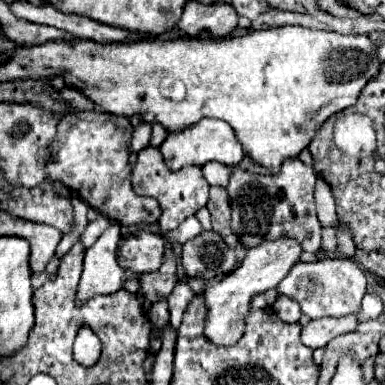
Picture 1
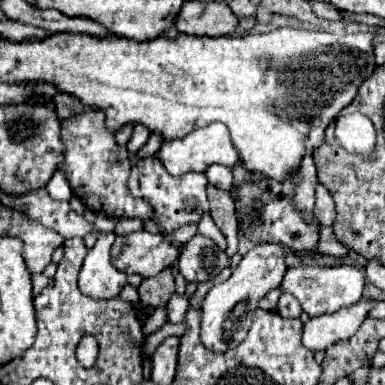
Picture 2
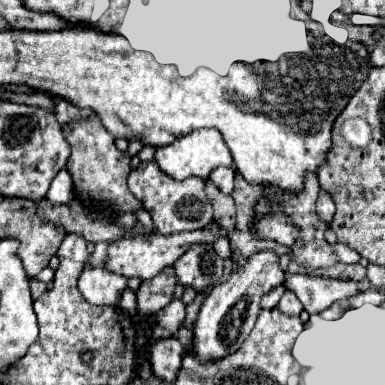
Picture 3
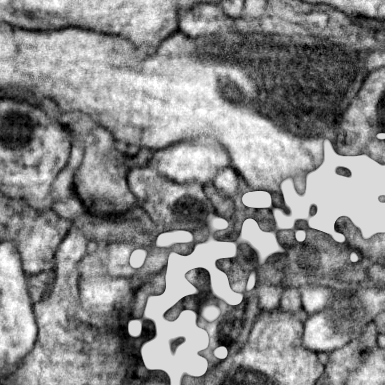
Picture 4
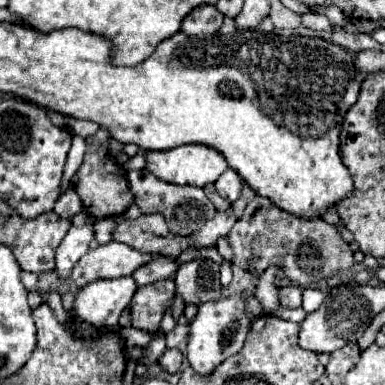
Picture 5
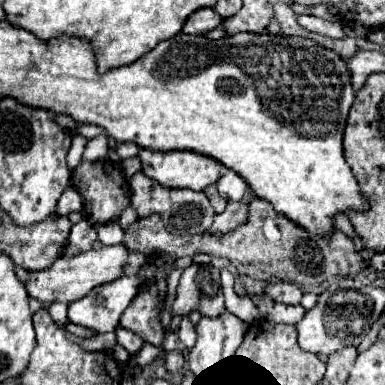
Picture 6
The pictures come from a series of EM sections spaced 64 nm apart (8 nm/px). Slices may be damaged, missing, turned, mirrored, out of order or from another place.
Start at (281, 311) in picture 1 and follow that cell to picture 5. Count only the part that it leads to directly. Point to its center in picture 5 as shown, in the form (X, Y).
(290, 297)

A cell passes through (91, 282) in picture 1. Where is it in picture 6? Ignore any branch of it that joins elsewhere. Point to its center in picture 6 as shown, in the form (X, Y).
(100, 312)

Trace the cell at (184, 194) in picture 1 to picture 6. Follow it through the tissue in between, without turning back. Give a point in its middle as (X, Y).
(184, 212)

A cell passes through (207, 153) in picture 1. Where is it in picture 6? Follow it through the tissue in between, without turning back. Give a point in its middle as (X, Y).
(182, 171)

